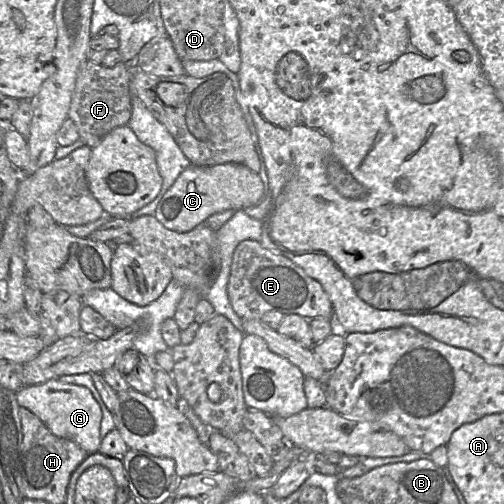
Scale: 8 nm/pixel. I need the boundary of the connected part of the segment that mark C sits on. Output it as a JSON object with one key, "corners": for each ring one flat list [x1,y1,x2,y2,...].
{"corners":[[225,163,214,166,190,164,179,174,159,202,155,217,176,232,189,232,215,213,244,210,256,205,263,197,264,186,259,174,243,164]]}

